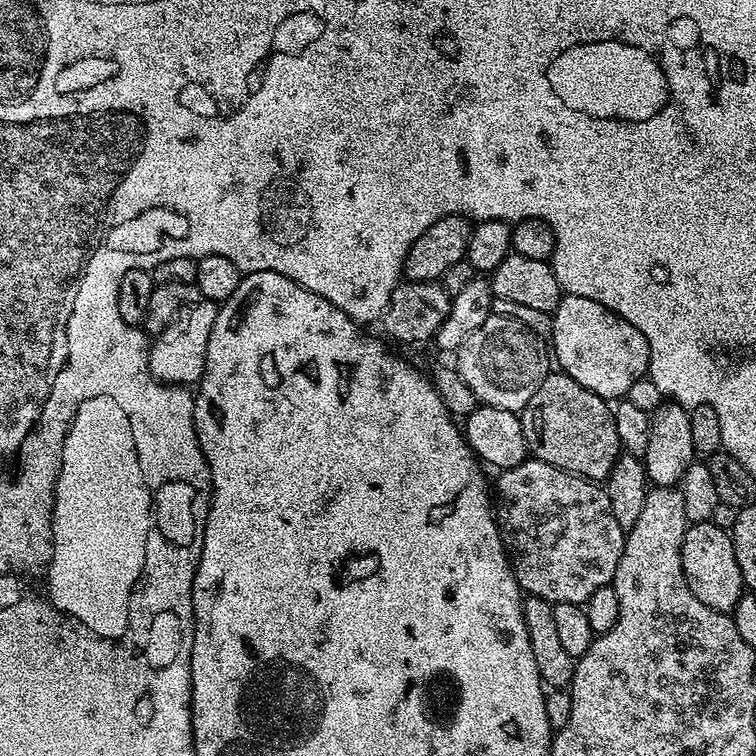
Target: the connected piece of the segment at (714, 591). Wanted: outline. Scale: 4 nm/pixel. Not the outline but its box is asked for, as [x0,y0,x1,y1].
[682,520,745,613]

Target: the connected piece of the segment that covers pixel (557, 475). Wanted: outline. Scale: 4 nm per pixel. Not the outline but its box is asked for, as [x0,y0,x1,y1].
[494,458,626,606]

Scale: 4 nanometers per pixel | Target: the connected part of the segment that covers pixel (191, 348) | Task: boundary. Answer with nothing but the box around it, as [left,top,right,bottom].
[148,298,218,385]

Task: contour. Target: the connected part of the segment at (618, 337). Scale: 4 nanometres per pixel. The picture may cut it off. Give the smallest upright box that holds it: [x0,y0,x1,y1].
[550,295,648,402]

